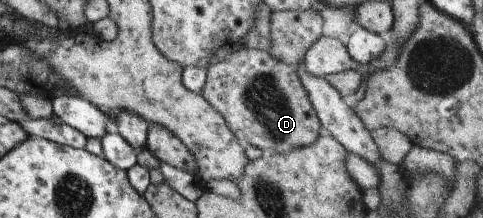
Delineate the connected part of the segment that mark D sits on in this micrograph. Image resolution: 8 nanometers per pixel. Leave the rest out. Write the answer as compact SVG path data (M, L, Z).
M239 48L223 61L206 69L200 94L225 119L236 139L264 152L287 153L315 143L320 121L293 66L271 57L268 52Z

